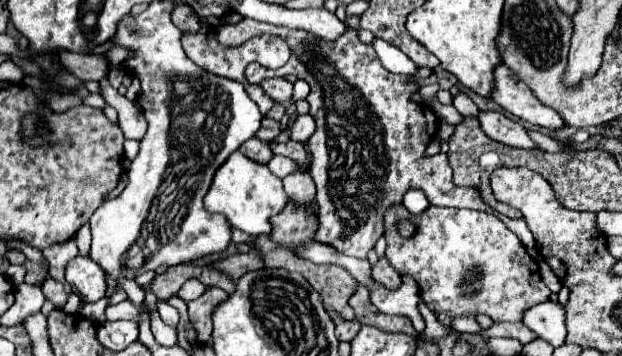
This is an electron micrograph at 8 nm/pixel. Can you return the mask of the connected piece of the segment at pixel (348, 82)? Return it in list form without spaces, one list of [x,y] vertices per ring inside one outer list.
[[[256,20],[216,28],[216,40],[222,46],[240,46],[256,34],[282,36],[290,44],[292,56],[282,68],[276,70],[264,68],[256,62],[248,64],[248,82],[260,84],[266,78],[294,74],[310,84],[310,96],[306,100],[310,104],[310,116],[316,120],[316,132],[306,144],[312,154],[308,174],[318,190],[318,242],[332,244],[346,256],[366,260],[368,252],[374,250],[380,236],[384,236],[384,212],[396,204],[402,204],[408,190],[418,188],[426,194],[432,206],[470,208],[498,216],[520,238],[528,254],[532,258],[538,256],[536,242],[522,218],[512,220],[498,214],[482,202],[480,190],[474,186],[456,186],[452,182],[452,170],[446,154],[426,156],[426,146],[434,138],[434,122],[414,122],[414,108],[418,104],[412,100],[412,94],[420,90],[414,78],[430,76],[430,68],[418,68],[418,72],[410,76],[388,72],[380,64],[374,48],[358,40],[356,30],[346,30],[338,42],[322,44],[320,38],[306,34],[304,30],[286,32],[282,26],[270,26]]]

